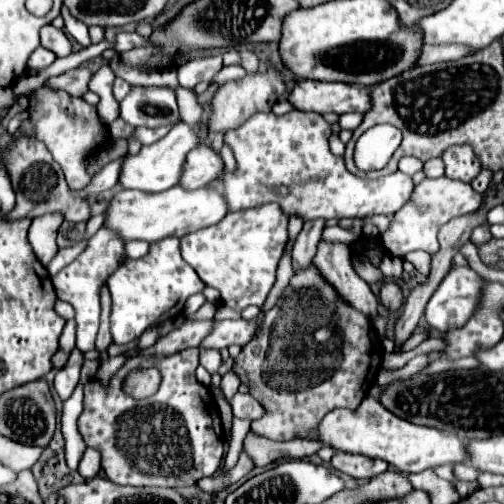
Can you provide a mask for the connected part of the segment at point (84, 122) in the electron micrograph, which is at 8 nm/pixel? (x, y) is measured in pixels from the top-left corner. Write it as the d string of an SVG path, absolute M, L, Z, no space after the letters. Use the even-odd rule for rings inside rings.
M44 84L28 96L28 112L34 126L34 138L42 140L52 158L62 166L68 186L72 190L84 190L92 182L88 160L112 140L110 128L100 120L96 106L88 104L84 98L74 98L68 92L56 92Z

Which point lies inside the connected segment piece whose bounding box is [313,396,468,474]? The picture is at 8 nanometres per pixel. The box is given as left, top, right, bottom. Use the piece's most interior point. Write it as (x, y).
(372, 431)

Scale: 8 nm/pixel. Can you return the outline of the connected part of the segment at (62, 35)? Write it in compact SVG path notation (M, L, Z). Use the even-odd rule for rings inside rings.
M48 24L40 30L40 42L42 42L44 48L52 50L58 58L64 58L64 56L72 54L72 44L70 44L66 32L54 28L52 24Z

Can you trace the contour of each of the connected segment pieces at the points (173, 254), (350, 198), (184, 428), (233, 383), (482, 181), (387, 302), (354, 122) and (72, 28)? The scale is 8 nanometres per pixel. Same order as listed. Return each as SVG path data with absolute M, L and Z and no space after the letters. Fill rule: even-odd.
M177 237L150 244L150 252L144 258L124 260L108 278L108 290L112 296L110 334L114 344L126 346L138 340L146 328L180 316L186 298L198 294L202 288L204 282L181 256L180 239Z
M300 110L284 116L260 112L250 116L242 126L227 131L225 140L233 140L238 162L236 174L226 174L222 188L230 212L276 202L282 204L286 214L300 214L304 220L370 218L376 214L392 216L410 200L414 190L410 176L398 170L376 180L354 176L346 168L344 156L330 152L328 136L330 124L320 114Z
M188 348L178 354L166 356L166 358L150 358L148 368L160 370L162 382L156 394L136 400L128 396L122 390L124 378L134 372L142 370L140 364L146 362L144 358L132 356L128 362L118 370L118 374L112 378L108 388L102 388L98 382L90 380L84 388L84 412L78 418L78 430L86 442L86 446L96 448L102 454L102 470L106 472L108 480L120 486L168 486L168 488L178 488L178 486L192 486L204 476L212 476L220 462L222 462L222 444L224 444L224 430L218 414L218 406L214 400L214 394L210 388L202 386L194 370L198 368L198 348Z
M228 372L228 374L222 376L220 388L222 388L222 394L224 394L226 400L232 400L232 396L238 392L238 386L240 386L240 380L234 372Z
M482 170L474 180L472 180L472 188L476 190L476 192L480 192L480 194L484 194L486 192L486 188L490 186L490 182L492 182L492 172L486 172L486 170Z
M384 280L382 282L382 286L380 286L380 300L390 310L398 310L404 304L404 296L402 296L402 292L396 286L394 280Z
M350 112L350 114L342 114L340 116L340 126L342 128L348 128L348 130L354 130L360 122L362 122L362 114L358 114L358 112Z
M62 6L62 16L64 16L64 22L66 22L66 32L70 34L70 36L76 36L76 32L88 32L88 28L84 28L84 24L80 24L80 22L76 22L70 14L68 14L68 10Z

